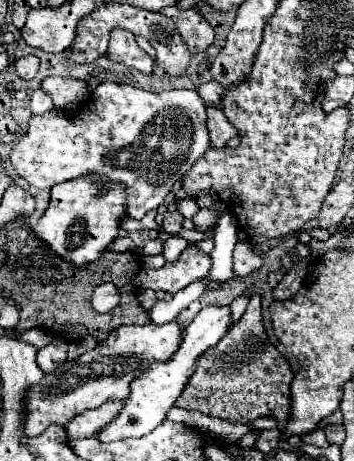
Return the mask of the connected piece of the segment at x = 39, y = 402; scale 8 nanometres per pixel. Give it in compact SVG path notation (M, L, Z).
M177 321L167 325L147 323L143 327L129 325L119 327L109 333L105 341L97 345L97 349L81 355L75 361L65 361L53 373L47 373L39 385L33 385L25 393L25 425L23 433L27 437L41 435L49 425L65 427L75 415L97 409L107 399L125 399L129 397L129 385L135 377L139 377L149 363L167 361L173 351L181 345L183 331Z

